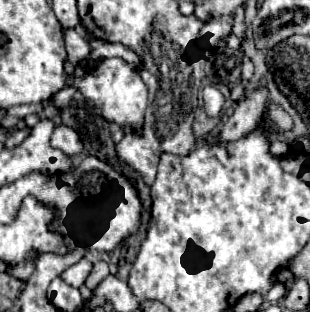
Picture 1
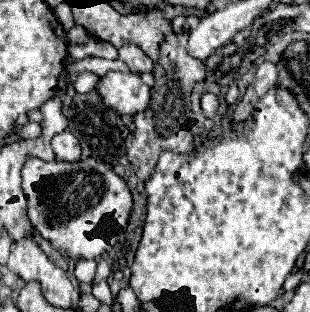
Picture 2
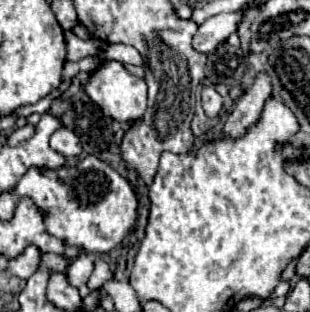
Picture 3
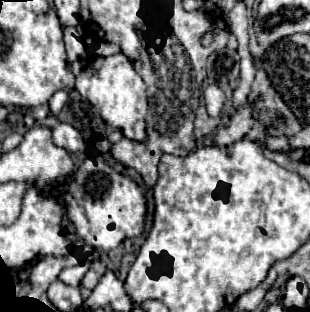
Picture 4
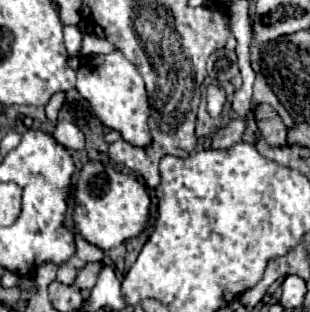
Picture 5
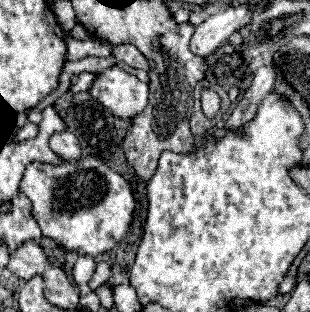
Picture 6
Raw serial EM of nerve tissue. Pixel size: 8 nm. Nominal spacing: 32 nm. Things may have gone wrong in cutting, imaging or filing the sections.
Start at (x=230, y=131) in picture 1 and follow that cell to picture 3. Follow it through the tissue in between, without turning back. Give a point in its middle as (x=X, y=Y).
(x=247, y=112)

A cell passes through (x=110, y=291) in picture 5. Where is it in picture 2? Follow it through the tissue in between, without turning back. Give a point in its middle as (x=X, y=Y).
(x=131, y=307)

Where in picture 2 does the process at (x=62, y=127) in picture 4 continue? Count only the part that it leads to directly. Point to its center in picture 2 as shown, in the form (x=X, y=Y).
(x=66, y=147)

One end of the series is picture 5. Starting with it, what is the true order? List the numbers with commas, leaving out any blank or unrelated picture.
5, 4, 1, 3, 6, 2

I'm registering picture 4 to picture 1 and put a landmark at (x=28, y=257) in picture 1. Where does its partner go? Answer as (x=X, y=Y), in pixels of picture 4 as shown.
(x=28, y=257)

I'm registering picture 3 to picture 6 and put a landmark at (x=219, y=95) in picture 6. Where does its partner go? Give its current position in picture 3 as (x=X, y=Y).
(x=219, y=95)

